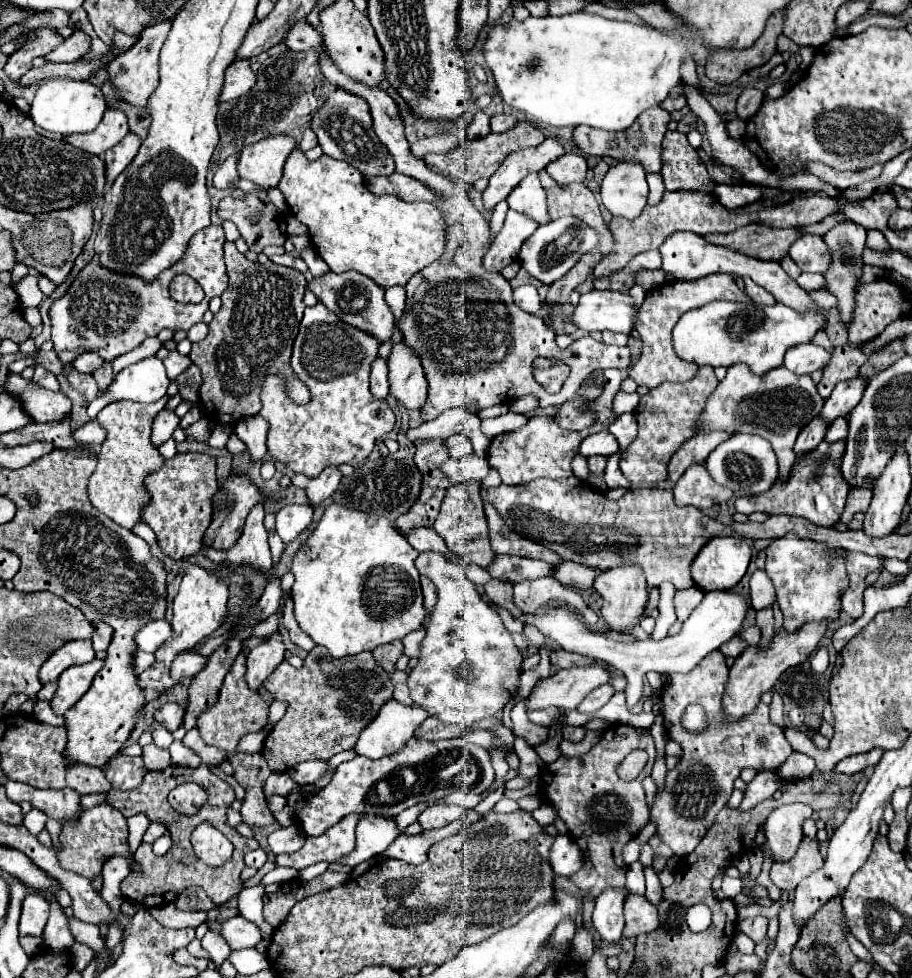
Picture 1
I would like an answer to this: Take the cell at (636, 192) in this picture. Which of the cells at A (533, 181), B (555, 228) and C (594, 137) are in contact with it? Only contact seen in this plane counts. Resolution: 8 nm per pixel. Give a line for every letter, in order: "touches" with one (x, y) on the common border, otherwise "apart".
A: apart
B: apart
C: touches (638, 162)

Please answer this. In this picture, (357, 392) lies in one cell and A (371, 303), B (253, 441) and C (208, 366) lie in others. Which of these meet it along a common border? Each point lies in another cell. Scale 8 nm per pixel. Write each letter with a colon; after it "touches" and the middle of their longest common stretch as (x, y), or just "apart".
A: touches (348, 323)
B: touches (266, 433)
C: touches (293, 373)

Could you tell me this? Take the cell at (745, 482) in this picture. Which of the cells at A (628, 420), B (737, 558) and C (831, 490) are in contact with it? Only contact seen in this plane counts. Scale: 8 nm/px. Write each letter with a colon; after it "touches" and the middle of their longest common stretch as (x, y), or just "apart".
A: apart
B: apart
C: touches (754, 494)

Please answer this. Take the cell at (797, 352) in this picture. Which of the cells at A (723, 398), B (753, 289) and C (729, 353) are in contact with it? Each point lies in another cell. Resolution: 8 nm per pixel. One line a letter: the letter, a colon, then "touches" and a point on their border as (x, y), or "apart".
A: touches (793, 371)
B: apart
C: touches (792, 347)

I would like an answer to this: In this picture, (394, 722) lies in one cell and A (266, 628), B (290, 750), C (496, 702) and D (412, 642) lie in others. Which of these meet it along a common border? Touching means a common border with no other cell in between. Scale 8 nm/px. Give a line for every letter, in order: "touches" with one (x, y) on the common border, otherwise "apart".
A: apart
B: touches (370, 722)
C: touches (423, 708)
D: apart

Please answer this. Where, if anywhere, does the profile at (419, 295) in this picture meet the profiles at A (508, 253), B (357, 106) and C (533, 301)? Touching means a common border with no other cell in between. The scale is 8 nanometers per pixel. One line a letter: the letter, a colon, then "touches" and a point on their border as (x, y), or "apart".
A: touches (483, 260)
B: touches (372, 122)
C: touches (521, 307)

